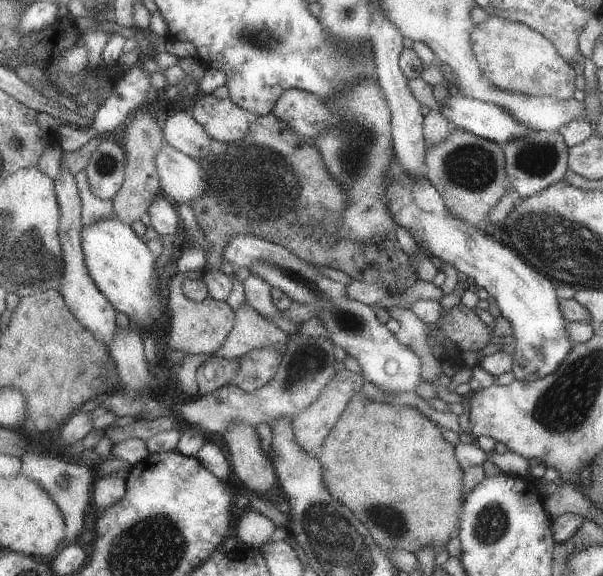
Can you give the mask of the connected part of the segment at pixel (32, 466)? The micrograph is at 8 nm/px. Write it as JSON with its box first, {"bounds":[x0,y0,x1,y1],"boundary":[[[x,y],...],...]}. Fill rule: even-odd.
{"bounds":[20,450,96,548],"boundary":[[[29,450],[20,455],[20,459],[22,459],[21,475],[24,475],[26,479],[30,479],[30,481],[34,481],[34,483],[38,483],[42,489],[46,489],[46,493],[58,505],[67,525],[63,548],[78,544],[84,529],[86,507],[90,505],[90,491],[93,491],[93,485],[96,481],[96,478],[92,477],[94,473],[90,471],[90,467],[65,461],[65,459],[60,459],[60,457],[37,454]]]}

